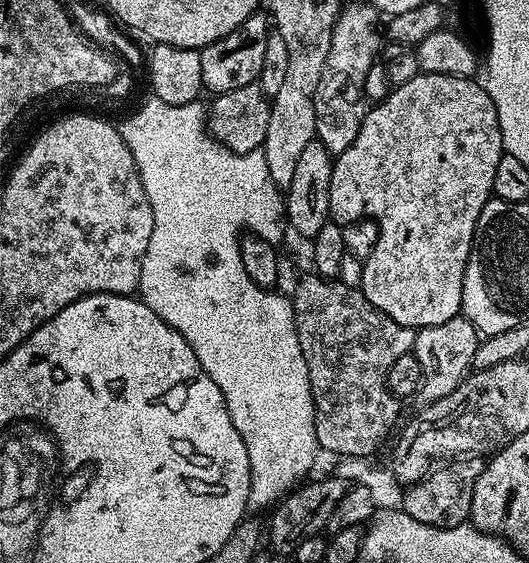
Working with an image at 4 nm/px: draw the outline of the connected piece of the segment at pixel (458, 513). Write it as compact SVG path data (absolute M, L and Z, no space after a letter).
M461 456L437 465L431 474L404 490L402 508L414 520L434 528L454 528L470 519L470 500L474 500L474 484L482 476L485 459L480 456Z

